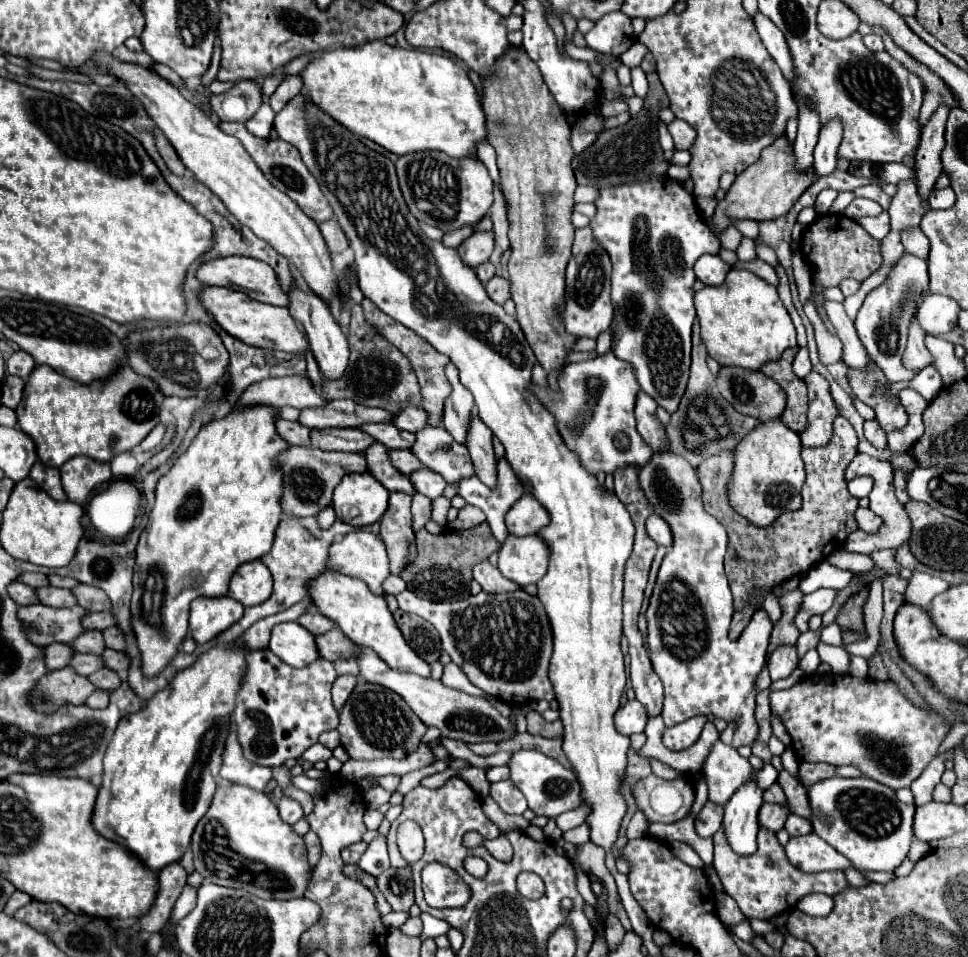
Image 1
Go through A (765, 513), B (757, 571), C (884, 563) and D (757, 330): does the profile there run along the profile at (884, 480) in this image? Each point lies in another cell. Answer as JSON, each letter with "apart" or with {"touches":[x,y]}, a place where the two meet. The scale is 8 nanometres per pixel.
{"A":"apart","B":{"touches":[847,467]},"C":{"touches":[882,549]},"D":"apart"}

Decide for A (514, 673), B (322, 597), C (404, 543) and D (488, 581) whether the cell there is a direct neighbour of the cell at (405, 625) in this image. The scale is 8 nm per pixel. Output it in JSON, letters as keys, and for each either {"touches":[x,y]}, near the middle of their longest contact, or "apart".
{"A":{"touches":[425,620]},"B":{"touches":[407,642]},"C":"apart","D":"apart"}

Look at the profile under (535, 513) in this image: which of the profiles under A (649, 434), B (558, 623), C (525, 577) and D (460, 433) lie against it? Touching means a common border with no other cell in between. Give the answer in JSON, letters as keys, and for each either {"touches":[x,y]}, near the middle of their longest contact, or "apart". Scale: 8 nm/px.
{"A":"apart","B":{"touches":[545,508]},"C":{"touches":[522,535]},"D":"apart"}

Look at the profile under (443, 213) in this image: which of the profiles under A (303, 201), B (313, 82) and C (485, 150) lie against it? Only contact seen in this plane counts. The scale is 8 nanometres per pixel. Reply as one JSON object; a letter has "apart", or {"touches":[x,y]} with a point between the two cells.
{"A":"apart","B":{"touches":[437,150]},"C":{"touches":[487,169]}}

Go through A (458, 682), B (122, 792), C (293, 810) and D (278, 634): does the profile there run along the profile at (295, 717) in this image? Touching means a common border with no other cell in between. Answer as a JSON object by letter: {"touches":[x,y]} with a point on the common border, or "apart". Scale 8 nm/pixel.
{"A":"apart","B":{"touches":[239,685]},"C":"apart","D":{"touches":[287,663]}}

